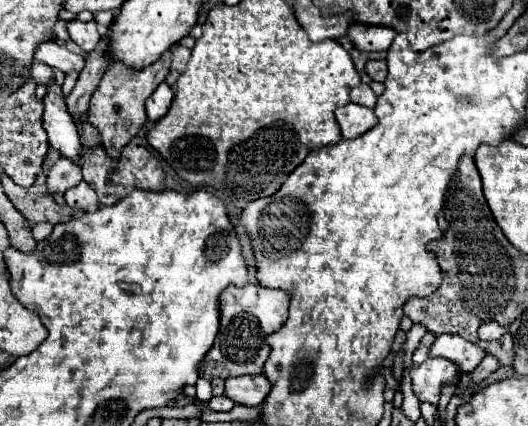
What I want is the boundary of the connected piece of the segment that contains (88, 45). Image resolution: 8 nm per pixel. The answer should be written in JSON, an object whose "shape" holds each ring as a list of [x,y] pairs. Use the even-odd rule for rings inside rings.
{"shape":[[[70,21],[68,25],[66,25],[66,29],[68,29],[68,35],[70,35],[70,39],[76,43],[76,45],[80,45],[84,51],[94,51],[96,49],[96,45],[100,43],[100,29],[98,29],[98,23],[94,23],[94,21],[90,21],[90,23],[82,23],[82,21]]]}

